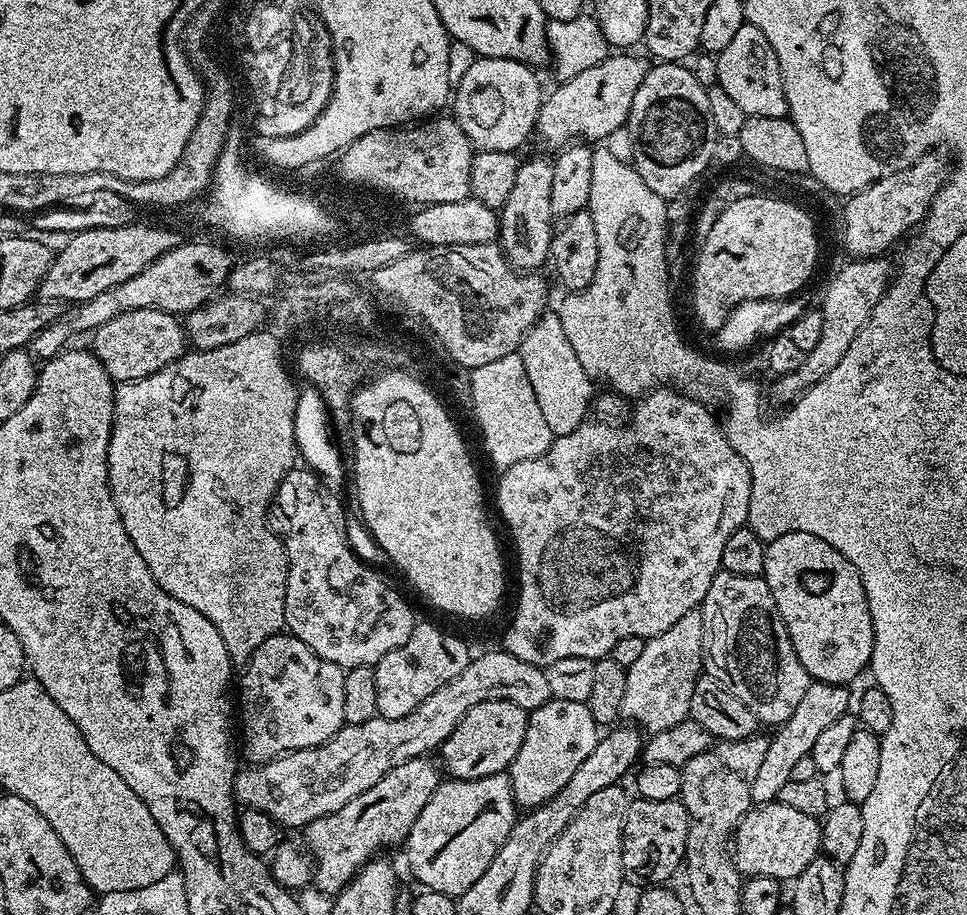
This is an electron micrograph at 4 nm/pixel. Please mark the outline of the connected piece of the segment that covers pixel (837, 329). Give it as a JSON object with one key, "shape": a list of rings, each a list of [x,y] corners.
{"shape":[[[883,255],[869,256],[866,260],[852,258],[847,261],[849,264],[842,265],[840,270],[833,274],[832,281],[829,282],[828,289],[824,292],[824,304],[819,305],[822,314],[822,339],[818,342],[818,346],[814,346],[814,350],[805,352],[802,366],[798,366],[798,370],[794,370],[794,374],[777,376],[771,381],[774,399],[791,402],[803,397],[804,392],[810,386],[822,382],[822,378],[826,378],[826,374],[830,374],[830,370],[834,370],[834,366],[838,366],[838,362],[842,362],[842,358],[850,352],[850,342],[854,342],[858,330],[862,330],[862,326],[870,318],[874,306],[878,306],[878,302],[883,298],[894,275],[893,265],[888,265],[885,260]]]}

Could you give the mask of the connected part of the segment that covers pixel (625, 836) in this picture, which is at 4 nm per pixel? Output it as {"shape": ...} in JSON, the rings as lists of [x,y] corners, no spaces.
{"shape":[[[632,798],[624,810],[624,833],[622,834],[622,870],[625,881],[636,890],[669,883],[675,872],[681,871],[688,837],[688,811],[681,800],[642,800]]]}

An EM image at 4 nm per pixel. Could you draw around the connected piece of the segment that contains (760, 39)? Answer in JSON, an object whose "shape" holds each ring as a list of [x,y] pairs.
{"shape":[[[744,23],[742,30],[734,34],[734,39],[716,56],[718,62],[718,84],[738,106],[742,106],[745,116],[762,118],[785,118],[788,103],[782,82],[782,70],[774,54],[774,46],[766,42],[766,34],[758,26]]]}

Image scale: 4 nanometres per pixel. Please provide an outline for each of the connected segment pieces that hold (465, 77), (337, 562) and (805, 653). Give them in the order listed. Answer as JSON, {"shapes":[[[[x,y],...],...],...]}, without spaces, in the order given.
{"shapes":[[[[493,56],[473,59],[470,70],[462,74],[462,82],[455,85],[454,95],[450,100],[451,115],[472,143],[473,149],[481,152],[516,152],[527,142],[528,135],[533,135],[542,103],[542,91],[540,92],[540,84],[535,75],[537,73],[529,65],[517,60]]],[[[293,466],[284,476],[276,489],[275,503],[280,503],[280,512],[288,523],[288,536],[283,537],[284,553],[288,556],[288,577],[286,578],[286,594],[284,595],[284,628],[291,635],[298,637],[318,658],[326,658],[326,662],[334,662],[345,670],[358,666],[373,667],[390,650],[398,650],[410,638],[416,629],[418,617],[412,613],[410,605],[396,588],[391,588],[377,569],[365,564],[356,556],[348,545],[345,529],[332,517],[332,508],[328,505],[329,497],[321,484],[320,476],[310,467]]],[[[787,532],[767,541],[762,575],[770,586],[770,594],[774,594],[776,609],[786,626],[794,654],[798,654],[798,662],[802,662],[809,677],[827,684],[851,685],[851,680],[863,668],[867,669],[871,665],[876,641],[876,626],[870,614],[868,591],[862,586],[862,578],[852,561],[847,560],[835,544],[822,542],[820,536]]]]}

